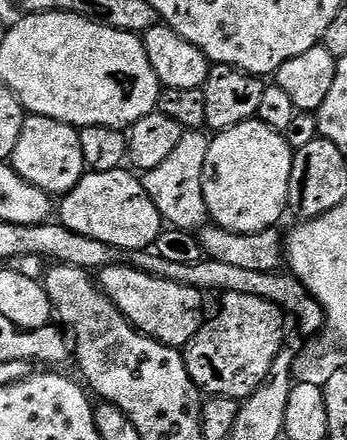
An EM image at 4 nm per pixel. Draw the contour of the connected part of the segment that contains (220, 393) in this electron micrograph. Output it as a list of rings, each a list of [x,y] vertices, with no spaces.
[[[229,293],[218,301],[220,303],[215,311],[216,319],[208,318],[185,348],[189,377],[198,385],[204,396],[244,401],[250,398],[252,393],[266,381],[270,365],[279,351],[284,350],[283,322],[285,323],[285,316],[283,310],[275,303],[261,297],[253,297],[249,293]]]

